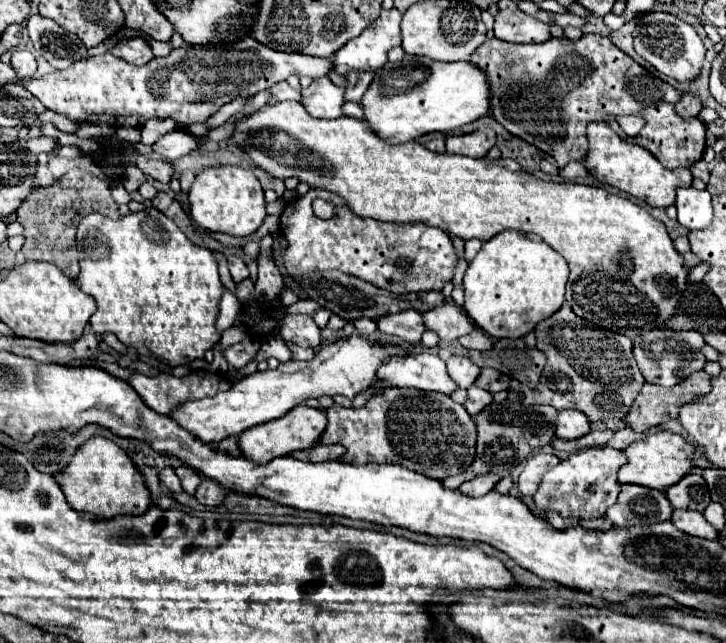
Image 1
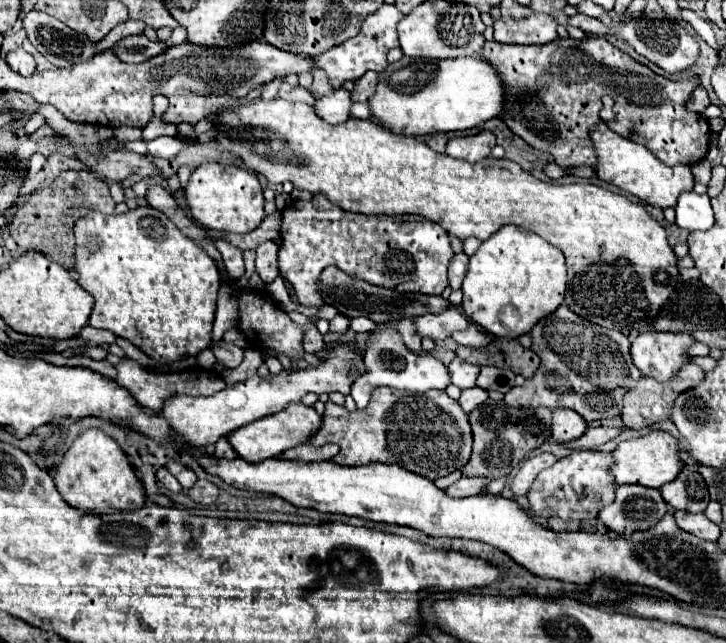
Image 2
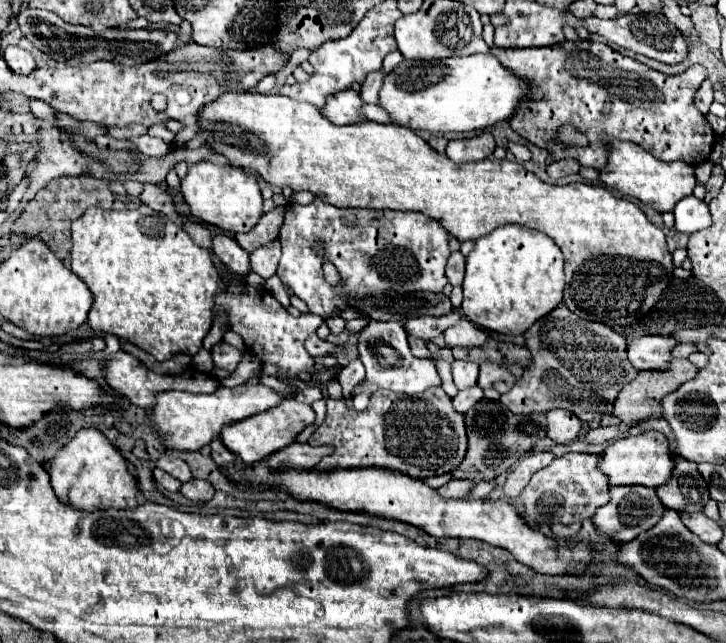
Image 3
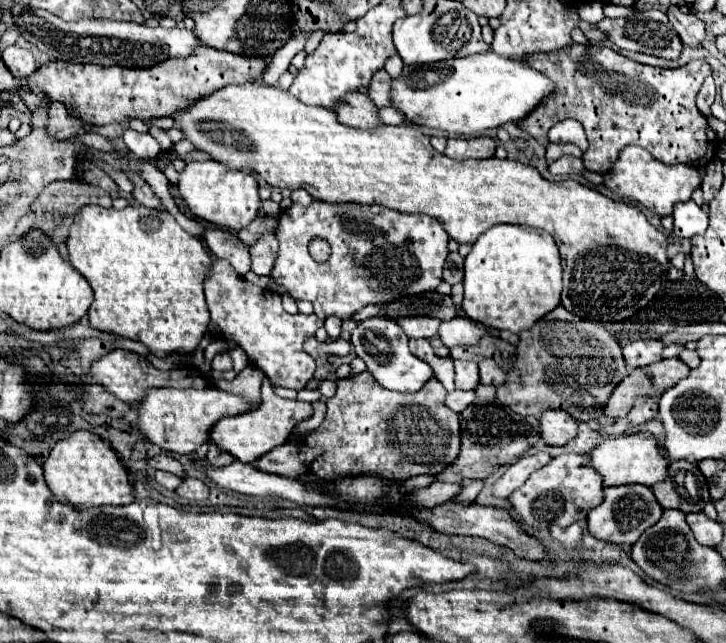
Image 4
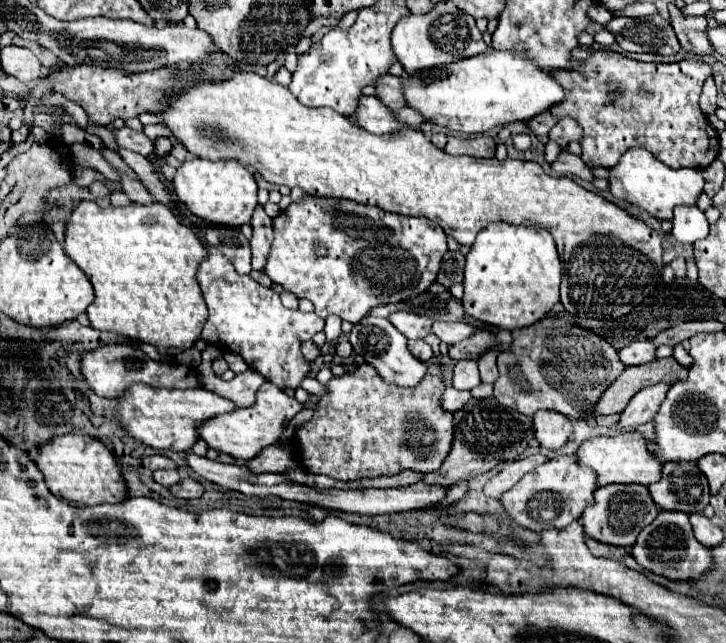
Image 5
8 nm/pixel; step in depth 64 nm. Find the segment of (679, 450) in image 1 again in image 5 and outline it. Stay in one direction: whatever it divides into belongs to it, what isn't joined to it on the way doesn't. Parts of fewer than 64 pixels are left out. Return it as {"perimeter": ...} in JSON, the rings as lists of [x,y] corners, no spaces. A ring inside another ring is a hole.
{"perimeter":[[[626,432],[618,436],[600,436],[588,440],[578,450],[578,464],[592,466],[598,474],[598,486],[606,484],[652,484],[662,476],[662,462],[648,450],[648,440],[640,432]]]}

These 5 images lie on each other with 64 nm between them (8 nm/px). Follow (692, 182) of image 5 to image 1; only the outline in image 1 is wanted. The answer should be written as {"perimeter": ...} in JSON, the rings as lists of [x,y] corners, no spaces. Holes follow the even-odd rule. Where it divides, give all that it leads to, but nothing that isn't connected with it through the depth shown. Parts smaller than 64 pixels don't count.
{"perimeter":[[[592,122],[588,126],[588,142],[590,142],[588,156],[584,160],[588,172],[600,182],[644,200],[652,208],[672,206],[676,190],[692,184],[692,174],[688,168],[674,168],[674,170],[664,168],[646,148],[618,138],[618,134],[612,132],[612,128],[604,122]]]}

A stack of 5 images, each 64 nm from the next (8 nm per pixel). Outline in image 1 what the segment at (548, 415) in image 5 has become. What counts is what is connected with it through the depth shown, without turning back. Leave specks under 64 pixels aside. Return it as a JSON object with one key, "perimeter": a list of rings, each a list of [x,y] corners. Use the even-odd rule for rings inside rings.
{"perimeter":[[[562,410],[558,414],[556,436],[562,440],[574,440],[590,432],[590,420],[578,410]]]}

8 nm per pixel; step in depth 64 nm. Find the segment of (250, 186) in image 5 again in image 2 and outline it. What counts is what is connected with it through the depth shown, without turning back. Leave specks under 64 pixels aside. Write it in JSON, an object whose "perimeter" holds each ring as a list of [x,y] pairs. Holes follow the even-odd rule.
{"perimeter":[[[202,164],[190,176],[186,186],[186,200],[192,212],[192,218],[210,230],[222,232],[238,232],[246,234],[260,226],[266,218],[264,212],[264,196],[260,182],[252,170],[238,166],[222,166],[222,164]]]}

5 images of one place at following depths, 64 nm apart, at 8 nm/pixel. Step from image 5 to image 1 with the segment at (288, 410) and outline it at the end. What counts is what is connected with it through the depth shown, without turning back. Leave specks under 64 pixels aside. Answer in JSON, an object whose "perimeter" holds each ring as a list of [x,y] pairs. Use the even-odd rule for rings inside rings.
{"perimeter":[[[300,404],[300,406],[292,408],[286,416],[272,420],[272,422],[266,422],[266,424],[258,424],[254,428],[248,428],[244,434],[240,434],[242,454],[248,456],[256,464],[268,464],[274,458],[288,456],[290,452],[316,446],[320,442],[324,428],[326,428],[326,422],[328,420],[326,420],[324,410],[316,410],[316,408],[310,408],[306,404]]]}

